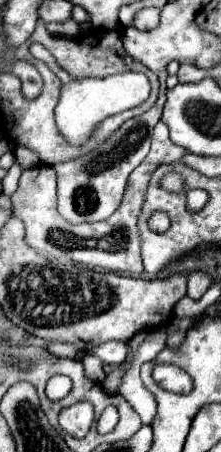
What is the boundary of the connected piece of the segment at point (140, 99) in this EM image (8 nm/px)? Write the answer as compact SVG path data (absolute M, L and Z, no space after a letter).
M35 42L31 46L31 54L35 58L43 60L61 78L62 89L59 102L55 108L55 119L65 140L73 146L83 146L93 136L99 122L103 122L105 118L119 114L119 112L125 112L129 108L135 108L149 98L149 80L144 74L127 71L105 78L88 77L78 80L72 78L63 68L59 68L53 54L45 46L41 46L39 42Z

